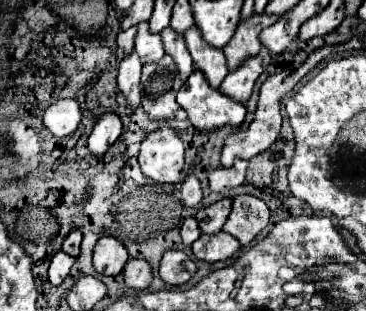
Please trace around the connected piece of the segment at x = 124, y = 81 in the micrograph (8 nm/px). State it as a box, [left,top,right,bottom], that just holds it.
[118,54,142,108]

